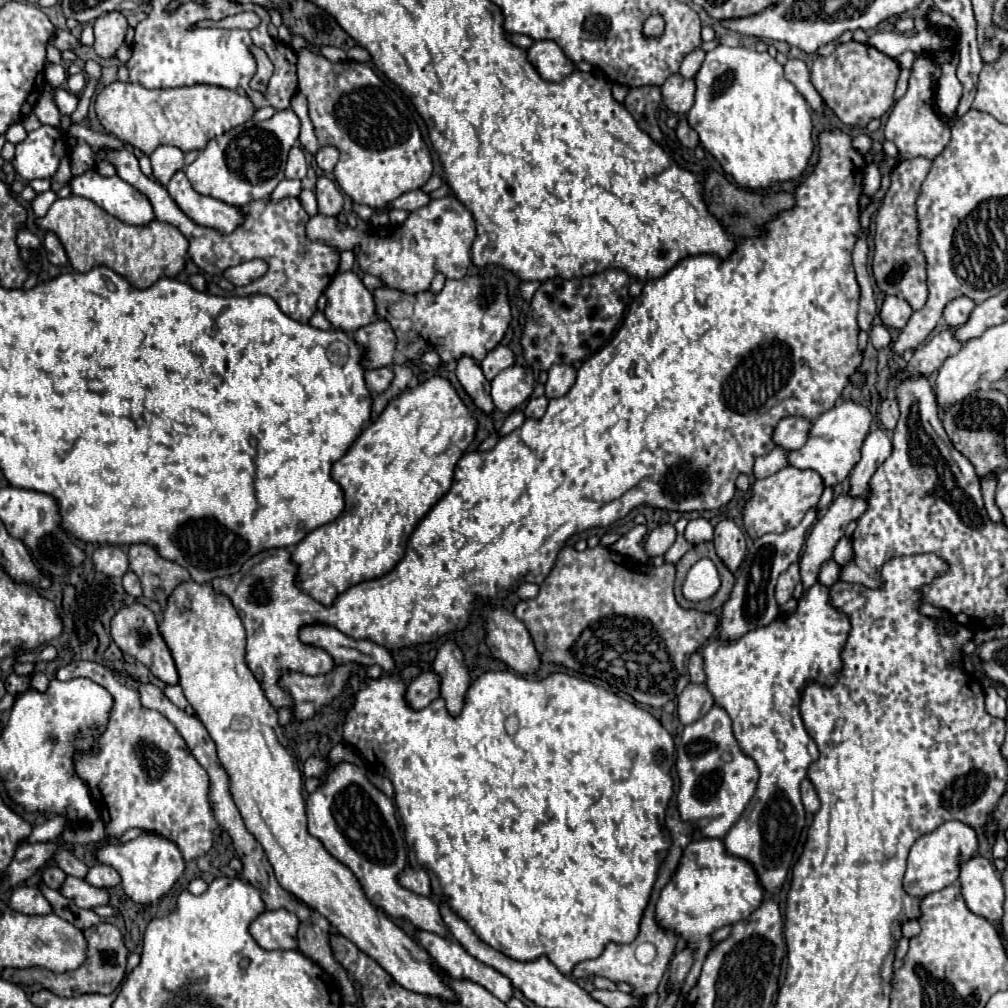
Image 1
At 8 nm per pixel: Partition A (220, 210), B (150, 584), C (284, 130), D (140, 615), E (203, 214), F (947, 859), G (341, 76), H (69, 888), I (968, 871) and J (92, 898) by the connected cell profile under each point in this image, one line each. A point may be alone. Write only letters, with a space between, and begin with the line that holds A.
A E
B
C
D
F
G
H J
I

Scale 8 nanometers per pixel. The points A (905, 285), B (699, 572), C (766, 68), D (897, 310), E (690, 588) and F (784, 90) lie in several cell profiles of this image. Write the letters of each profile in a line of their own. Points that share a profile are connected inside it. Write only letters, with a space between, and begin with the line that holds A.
A
B E
C F
D

